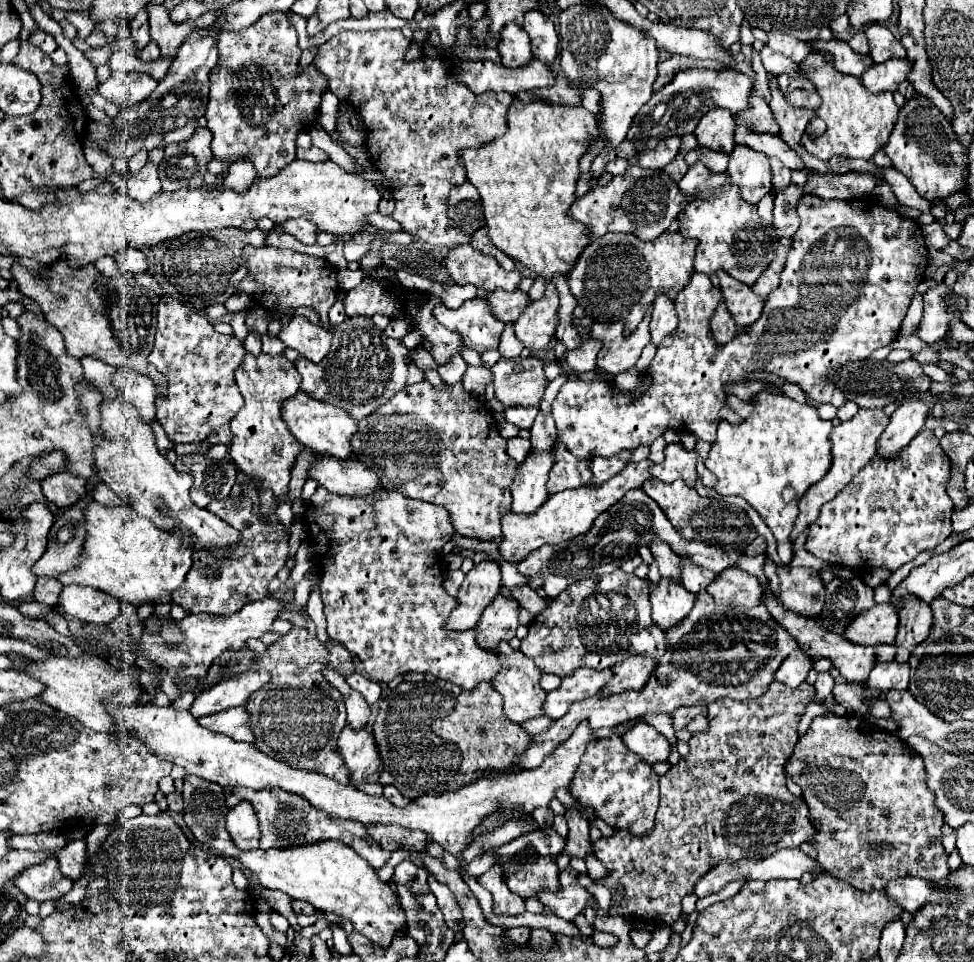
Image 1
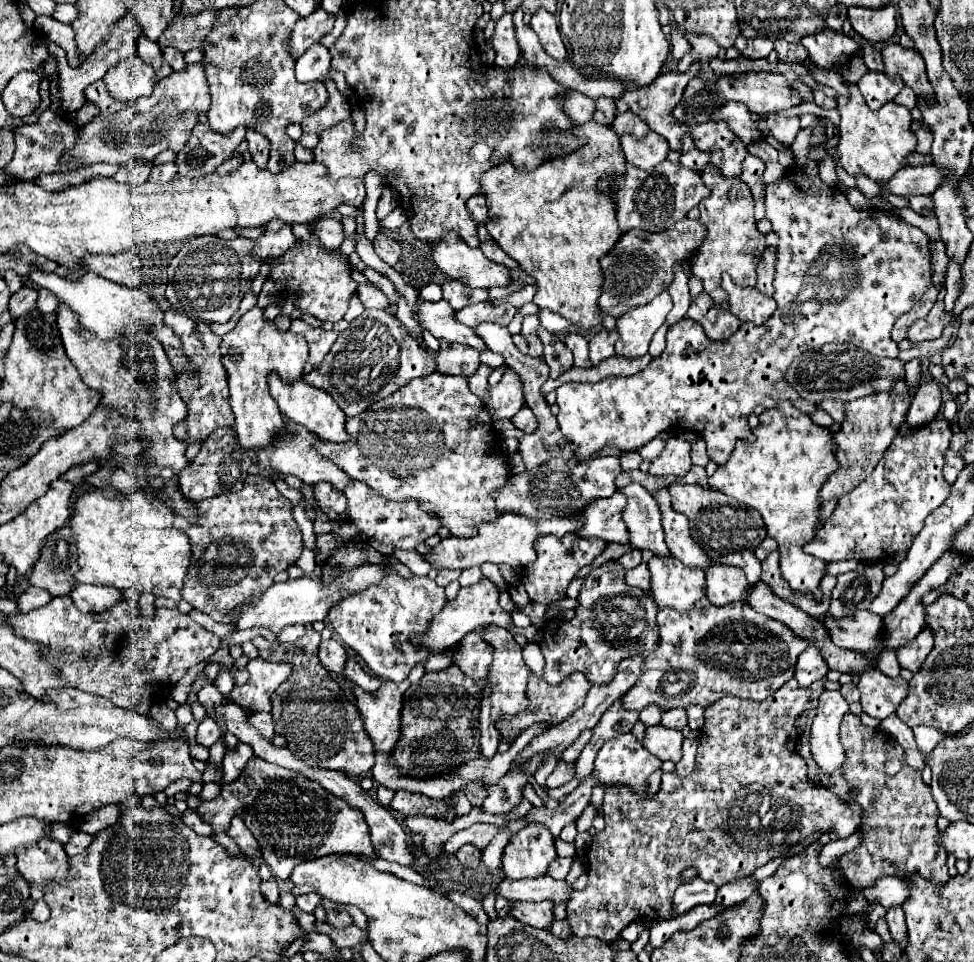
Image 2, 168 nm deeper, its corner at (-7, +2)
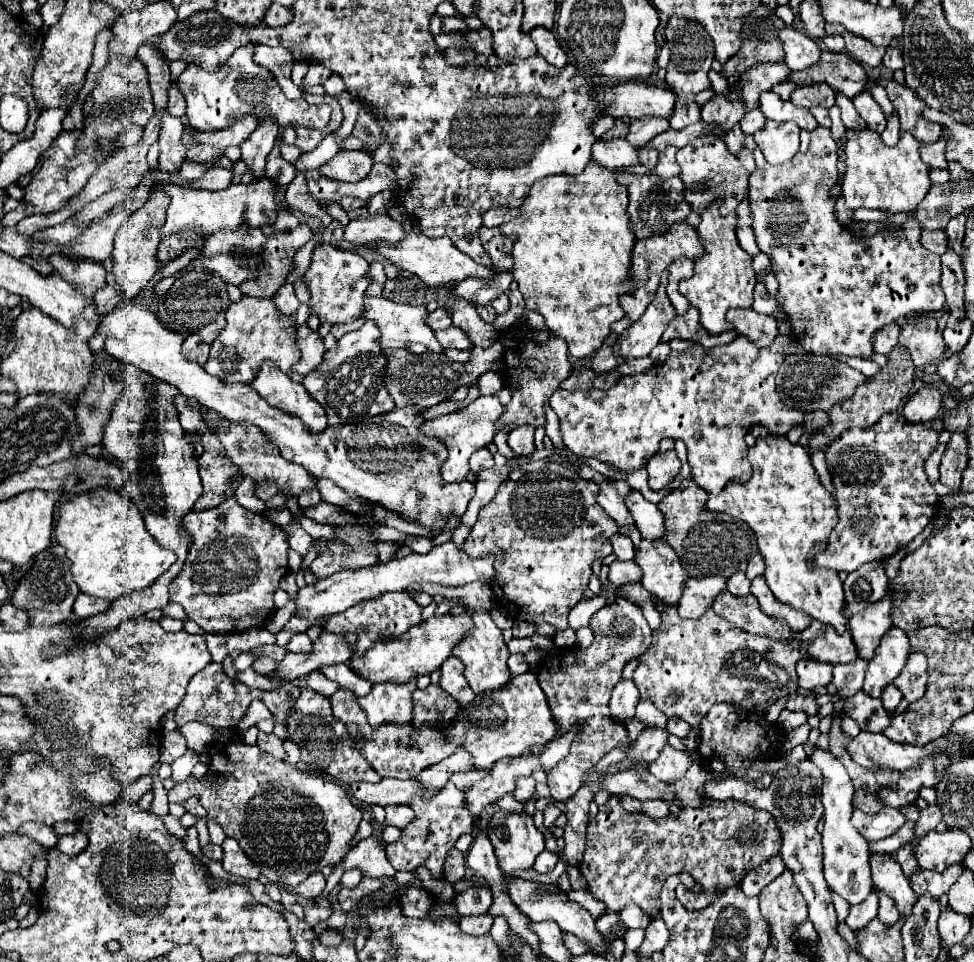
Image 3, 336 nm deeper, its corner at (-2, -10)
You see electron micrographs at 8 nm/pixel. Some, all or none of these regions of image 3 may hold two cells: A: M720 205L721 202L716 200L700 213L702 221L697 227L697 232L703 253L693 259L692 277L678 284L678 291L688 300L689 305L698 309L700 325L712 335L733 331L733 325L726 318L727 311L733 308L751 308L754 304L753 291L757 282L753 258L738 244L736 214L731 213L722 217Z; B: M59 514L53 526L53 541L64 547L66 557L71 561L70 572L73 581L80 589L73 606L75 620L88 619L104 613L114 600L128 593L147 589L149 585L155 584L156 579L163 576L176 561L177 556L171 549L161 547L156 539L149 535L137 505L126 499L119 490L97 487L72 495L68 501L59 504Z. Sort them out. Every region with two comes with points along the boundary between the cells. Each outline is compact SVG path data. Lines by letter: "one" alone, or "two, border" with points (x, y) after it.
A: one
B: two, border (80, 592), (98, 596), (110, 602)

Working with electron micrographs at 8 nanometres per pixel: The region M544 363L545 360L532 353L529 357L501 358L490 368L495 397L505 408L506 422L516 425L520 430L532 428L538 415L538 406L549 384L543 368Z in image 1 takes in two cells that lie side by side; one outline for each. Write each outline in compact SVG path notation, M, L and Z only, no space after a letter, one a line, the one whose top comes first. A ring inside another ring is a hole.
M532 353L529 357L501 358L490 368L495 397L504 408L540 405L549 384L544 363Z
M534 406L528 407L508 407L505 408L504 417L506 422L516 425L521 429L530 429L539 412L539 408Z

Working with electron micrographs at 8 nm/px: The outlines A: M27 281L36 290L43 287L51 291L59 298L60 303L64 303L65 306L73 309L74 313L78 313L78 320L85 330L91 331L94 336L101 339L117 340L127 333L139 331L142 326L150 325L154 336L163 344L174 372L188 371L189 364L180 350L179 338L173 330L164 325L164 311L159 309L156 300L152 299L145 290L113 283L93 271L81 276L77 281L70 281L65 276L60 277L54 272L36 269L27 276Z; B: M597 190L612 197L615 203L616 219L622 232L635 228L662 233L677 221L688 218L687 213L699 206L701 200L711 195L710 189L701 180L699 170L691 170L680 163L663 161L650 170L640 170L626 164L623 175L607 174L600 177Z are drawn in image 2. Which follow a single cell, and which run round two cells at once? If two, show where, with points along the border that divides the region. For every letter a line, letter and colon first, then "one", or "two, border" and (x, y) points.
A: one
B: one

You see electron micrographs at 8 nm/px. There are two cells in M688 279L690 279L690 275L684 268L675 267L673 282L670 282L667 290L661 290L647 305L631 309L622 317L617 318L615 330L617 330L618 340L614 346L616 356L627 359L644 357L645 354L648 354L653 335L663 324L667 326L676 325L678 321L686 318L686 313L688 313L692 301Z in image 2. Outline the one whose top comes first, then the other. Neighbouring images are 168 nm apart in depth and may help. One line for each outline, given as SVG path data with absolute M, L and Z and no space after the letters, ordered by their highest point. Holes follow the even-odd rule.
M675 267L673 282L670 282L669 287L667 287L673 303L673 307L666 317L665 324L667 326L676 325L678 321L686 318L686 313L688 313L692 301L688 279L690 279L690 275L684 268Z
M661 290L647 305L631 309L617 318L615 330L618 340L614 346L616 356L639 359L648 354L653 335L665 324L672 307L668 291Z

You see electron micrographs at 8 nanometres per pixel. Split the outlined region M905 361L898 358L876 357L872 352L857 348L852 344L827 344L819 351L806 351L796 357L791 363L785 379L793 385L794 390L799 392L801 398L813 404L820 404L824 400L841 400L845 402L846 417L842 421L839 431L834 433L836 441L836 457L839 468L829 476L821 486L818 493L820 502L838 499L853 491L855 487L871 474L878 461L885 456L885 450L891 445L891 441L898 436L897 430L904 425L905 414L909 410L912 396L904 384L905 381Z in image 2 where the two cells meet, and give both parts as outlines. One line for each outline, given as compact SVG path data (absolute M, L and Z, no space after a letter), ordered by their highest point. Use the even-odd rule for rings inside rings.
M827 344L819 351L806 351L791 363L785 379L801 398L813 404L824 400L856 401L861 397L892 391L897 382L905 381L905 361L876 357L872 352L852 344Z
M897 382L890 392L874 393L845 402L846 417L839 431L834 433L836 441L836 457L839 468L829 476L818 493L820 502L838 499L853 491L855 487L871 474L878 461L885 456L885 450L891 441L898 436L897 430L904 425L905 414L909 410L912 396L904 382Z

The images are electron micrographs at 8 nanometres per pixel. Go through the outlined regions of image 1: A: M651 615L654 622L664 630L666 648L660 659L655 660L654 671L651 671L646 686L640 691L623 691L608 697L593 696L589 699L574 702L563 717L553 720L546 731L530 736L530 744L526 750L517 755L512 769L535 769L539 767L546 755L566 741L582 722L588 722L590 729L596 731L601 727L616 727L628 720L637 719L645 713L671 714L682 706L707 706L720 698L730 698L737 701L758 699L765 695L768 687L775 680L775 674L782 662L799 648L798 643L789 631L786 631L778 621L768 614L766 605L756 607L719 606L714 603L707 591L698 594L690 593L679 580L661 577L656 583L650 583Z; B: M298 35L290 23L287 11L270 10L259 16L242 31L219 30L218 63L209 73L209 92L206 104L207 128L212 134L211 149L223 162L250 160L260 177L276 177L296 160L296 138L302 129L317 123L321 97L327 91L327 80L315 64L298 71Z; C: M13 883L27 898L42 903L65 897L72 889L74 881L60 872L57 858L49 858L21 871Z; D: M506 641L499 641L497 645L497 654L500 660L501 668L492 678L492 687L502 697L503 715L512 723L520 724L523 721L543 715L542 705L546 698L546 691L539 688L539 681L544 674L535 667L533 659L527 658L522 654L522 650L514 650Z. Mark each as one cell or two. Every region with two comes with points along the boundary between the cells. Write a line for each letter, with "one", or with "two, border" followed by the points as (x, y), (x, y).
A: two, border (696, 594), (694, 604), (689, 613), (679, 622), (664, 630)
B: one
C: one
D: one

